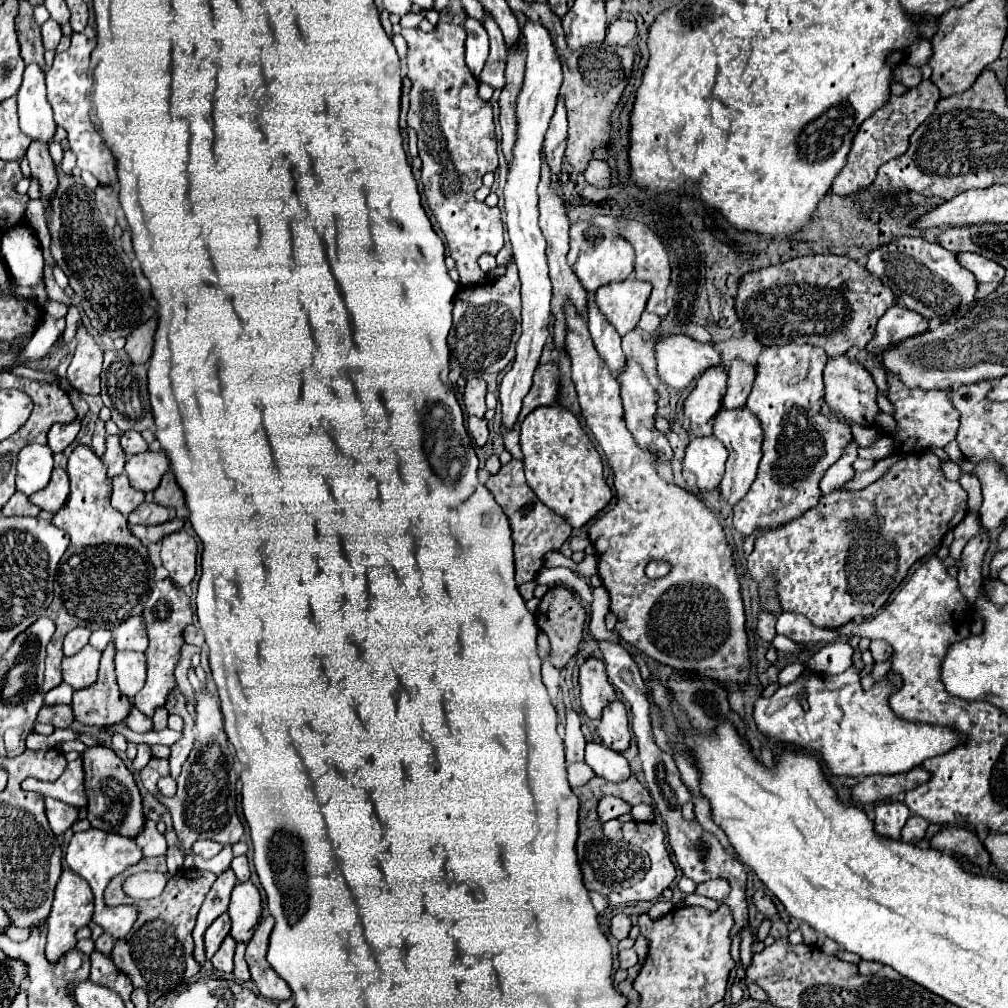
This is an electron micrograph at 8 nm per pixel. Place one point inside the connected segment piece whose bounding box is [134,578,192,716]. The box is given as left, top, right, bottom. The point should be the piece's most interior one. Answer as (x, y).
(167, 613)

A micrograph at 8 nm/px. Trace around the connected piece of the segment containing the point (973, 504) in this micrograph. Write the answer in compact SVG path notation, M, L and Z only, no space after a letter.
M962 474L960 486L968 492L968 512L978 516L978 510L980 510L982 504L982 492L978 478L974 478L970 474Z

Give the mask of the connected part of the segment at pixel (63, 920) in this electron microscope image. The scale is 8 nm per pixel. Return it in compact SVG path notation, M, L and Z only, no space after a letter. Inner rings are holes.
M64 870L56 884L52 910L48 914L48 944L46 944L48 962L56 964L66 952L70 952L76 946L76 930L92 920L92 912L94 912L94 896L88 882L84 882L84 878L80 878L72 870Z

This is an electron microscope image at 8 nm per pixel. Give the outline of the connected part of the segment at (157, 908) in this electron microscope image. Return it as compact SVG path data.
M164 856L142 858L136 866L118 874L108 884L106 894L104 894L104 902L106 902L106 906L118 906L118 900L128 900L128 904L138 908L138 918L134 922L136 928L132 930L132 936L116 940L116 944L112 948L112 960L116 962L116 966L124 974L130 976L132 984L146 990L150 1002L154 1002L160 996L176 990L180 984L184 984L184 980L196 976L198 970L200 970L198 962L192 956L192 950L194 950L192 930L194 930L194 924L196 924L196 914L198 914L198 910L200 910L200 906L206 898L206 892L212 888L216 874L206 872L206 870L202 872L202 870L194 870L194 868L182 868L174 876L170 876L164 892L158 898L152 898L152 900L128 898L122 892L122 882L128 876L142 872L142 870L166 872L166 858Z

